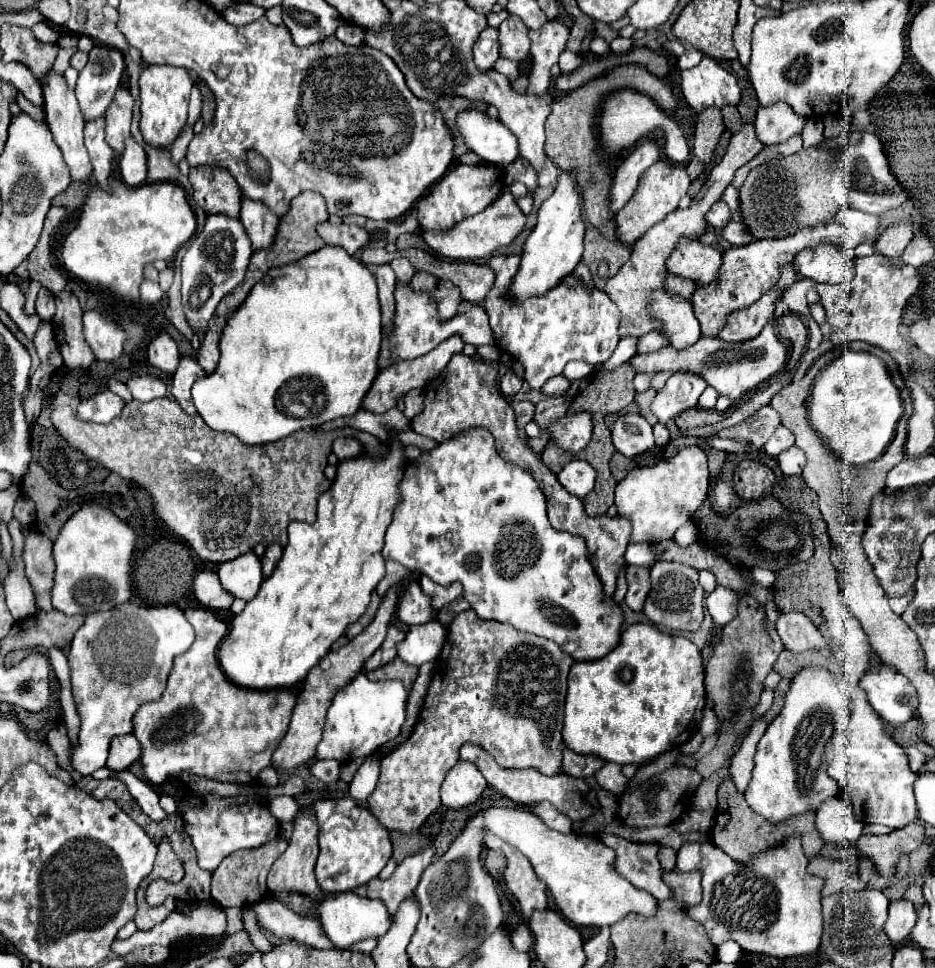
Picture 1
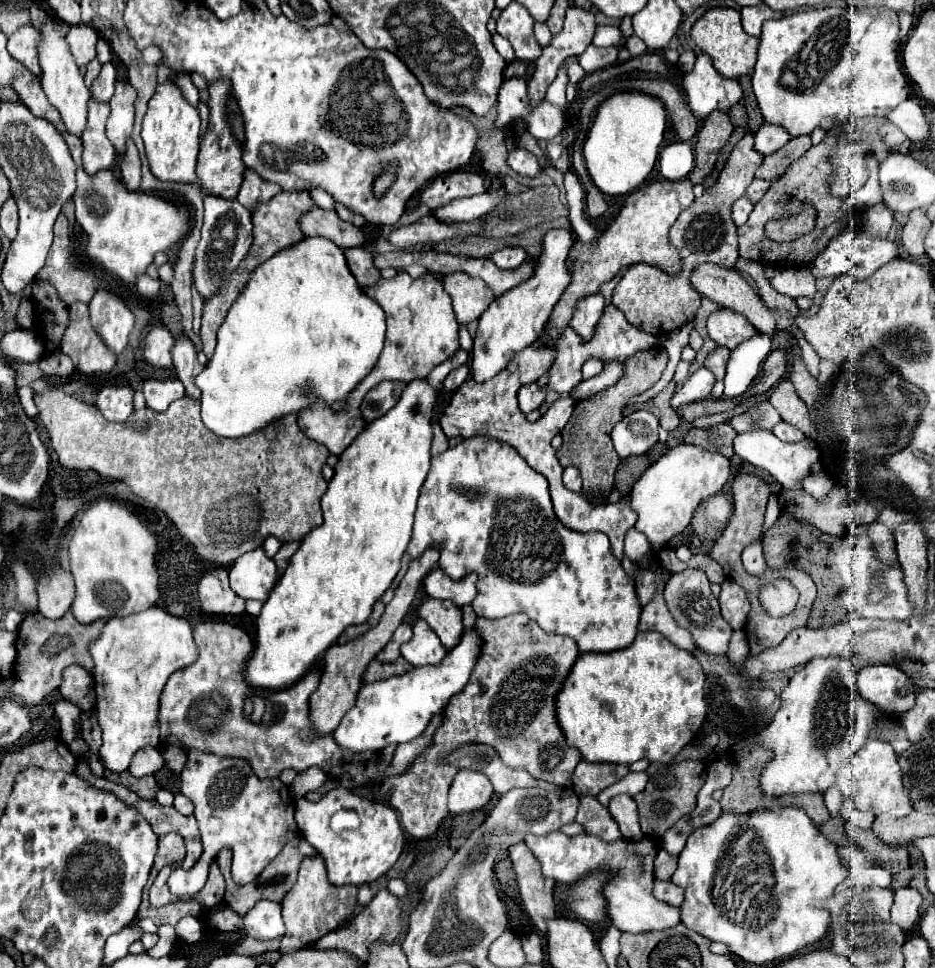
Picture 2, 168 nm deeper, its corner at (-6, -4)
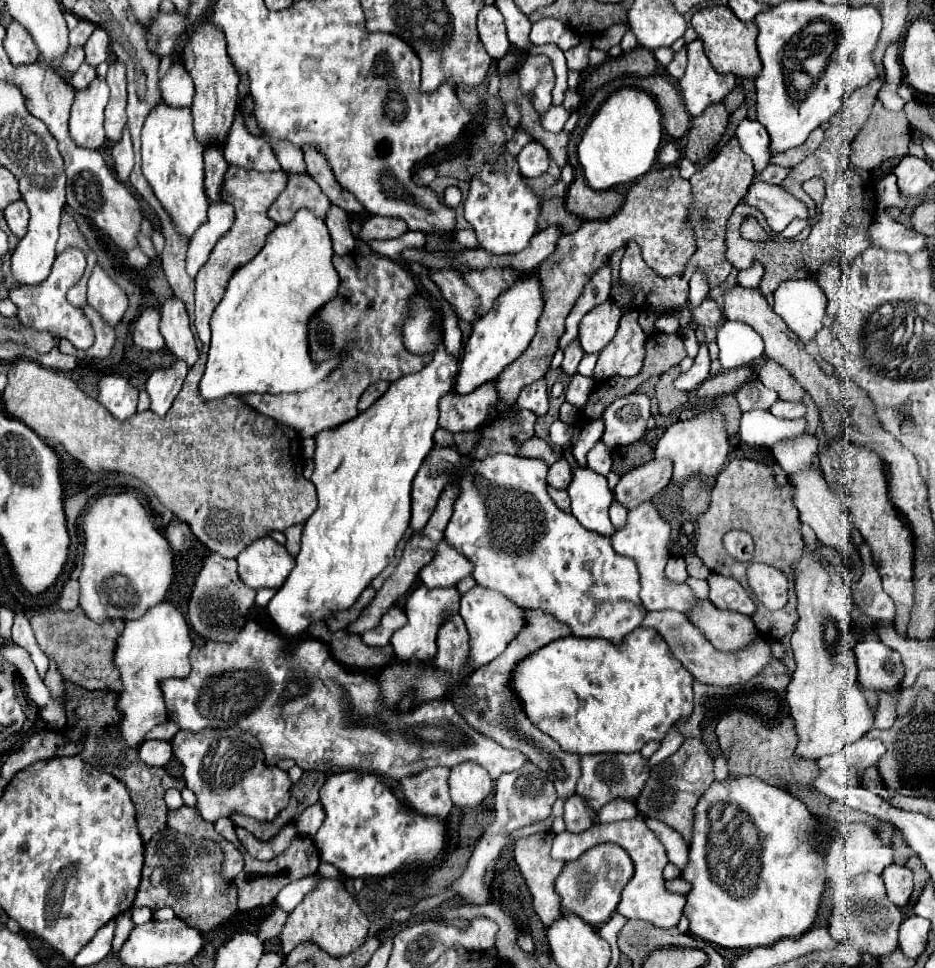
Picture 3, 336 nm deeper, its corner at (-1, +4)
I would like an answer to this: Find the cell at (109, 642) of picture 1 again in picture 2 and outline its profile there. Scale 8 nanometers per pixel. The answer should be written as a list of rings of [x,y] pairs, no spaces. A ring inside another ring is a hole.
[[[150,607],[134,615],[110,617],[100,637],[90,643],[90,655],[94,661],[96,713],[102,729],[100,763],[104,769],[122,773],[138,749],[160,743],[160,731],[156,727],[158,697],[168,677],[198,657],[198,647],[188,619]]]

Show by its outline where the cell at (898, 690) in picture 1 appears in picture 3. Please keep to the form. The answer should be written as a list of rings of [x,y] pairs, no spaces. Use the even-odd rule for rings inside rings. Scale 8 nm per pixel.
[[[867,631],[855,645],[859,683],[871,691],[895,691],[903,679],[901,657],[877,633]]]

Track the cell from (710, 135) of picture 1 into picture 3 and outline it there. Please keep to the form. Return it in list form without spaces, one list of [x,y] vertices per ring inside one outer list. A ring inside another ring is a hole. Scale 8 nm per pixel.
[[[715,103],[703,111],[703,115],[691,121],[691,129],[687,135],[687,145],[683,149],[685,157],[693,163],[701,161],[711,153],[711,149],[719,143],[721,135],[727,129],[727,117],[723,103]]]

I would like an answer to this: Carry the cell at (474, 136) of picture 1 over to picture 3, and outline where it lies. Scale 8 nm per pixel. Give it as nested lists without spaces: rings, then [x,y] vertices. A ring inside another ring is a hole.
[[[531,141],[517,155],[519,169],[525,177],[539,177],[549,169],[549,151],[545,145]]]

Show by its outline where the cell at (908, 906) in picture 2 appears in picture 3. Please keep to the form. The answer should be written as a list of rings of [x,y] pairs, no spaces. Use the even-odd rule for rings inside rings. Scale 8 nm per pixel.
[[[891,863],[883,869],[881,877],[883,877],[885,887],[887,887],[887,897],[897,907],[903,907],[909,901],[911,891],[913,891],[913,873],[911,873],[911,869],[905,867],[905,865]]]

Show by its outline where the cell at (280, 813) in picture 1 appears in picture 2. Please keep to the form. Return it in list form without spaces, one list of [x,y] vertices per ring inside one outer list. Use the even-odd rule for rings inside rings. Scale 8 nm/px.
[[[336,787],[312,803],[296,799],[296,825],[304,839],[324,857],[332,885],[366,885],[384,875],[400,857],[404,835],[396,811],[382,802],[360,797],[351,787]]]

